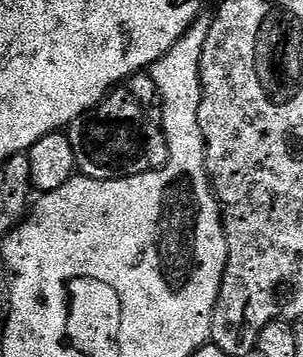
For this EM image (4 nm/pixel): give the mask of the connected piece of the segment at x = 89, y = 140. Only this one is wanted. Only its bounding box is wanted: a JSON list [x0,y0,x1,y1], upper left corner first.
[70,86,164,180]

